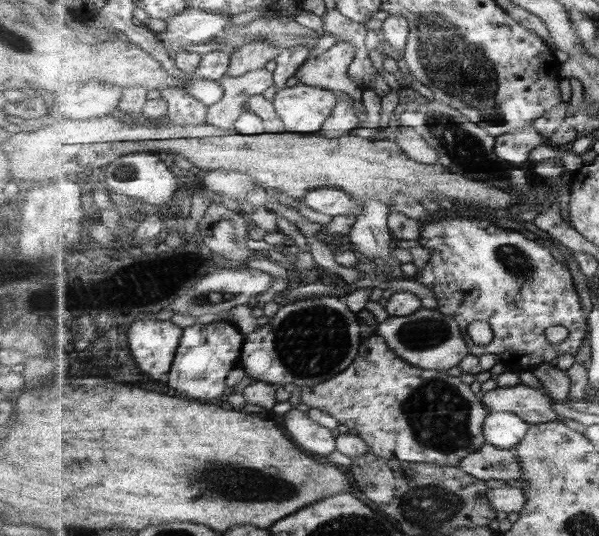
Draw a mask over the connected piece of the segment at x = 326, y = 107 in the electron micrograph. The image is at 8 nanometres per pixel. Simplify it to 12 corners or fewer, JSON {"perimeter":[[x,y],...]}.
{"perimeter":[[297,83],[272,102],[289,133],[318,133],[338,93]]}

